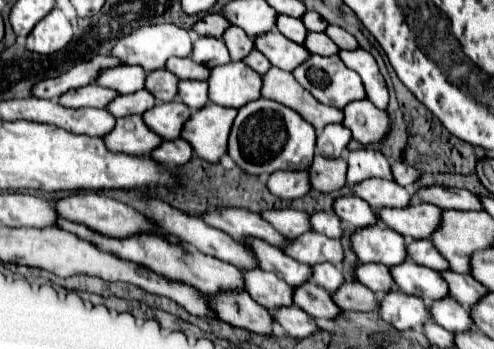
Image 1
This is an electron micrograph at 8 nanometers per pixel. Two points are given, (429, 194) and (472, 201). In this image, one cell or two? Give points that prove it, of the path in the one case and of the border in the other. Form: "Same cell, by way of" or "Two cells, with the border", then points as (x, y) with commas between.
Same cell, by way of (450, 202)

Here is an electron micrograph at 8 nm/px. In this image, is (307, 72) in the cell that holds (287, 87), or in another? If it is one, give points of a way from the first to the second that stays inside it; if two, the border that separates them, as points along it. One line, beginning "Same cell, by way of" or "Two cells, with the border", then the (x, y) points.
Two cells, with the border (292, 73), (294, 78), (300, 83), (300, 86), (310, 92), (318, 102), (343, 110)

